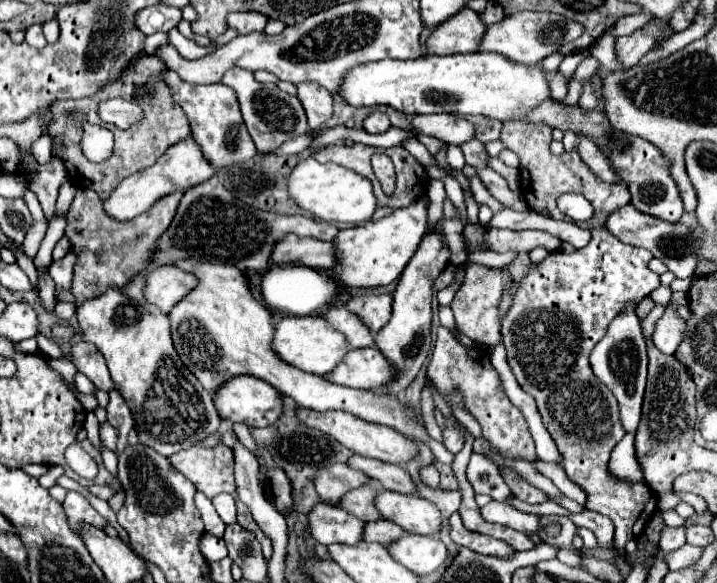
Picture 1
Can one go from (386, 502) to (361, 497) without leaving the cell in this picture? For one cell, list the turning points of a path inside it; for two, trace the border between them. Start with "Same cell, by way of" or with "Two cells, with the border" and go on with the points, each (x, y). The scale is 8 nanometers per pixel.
Two cells, with the border (382, 490), (378, 494), (378, 497), (375, 497), (375, 507), (378, 508), (378, 512), (380, 512), (380, 514), (382, 514), (384, 518)

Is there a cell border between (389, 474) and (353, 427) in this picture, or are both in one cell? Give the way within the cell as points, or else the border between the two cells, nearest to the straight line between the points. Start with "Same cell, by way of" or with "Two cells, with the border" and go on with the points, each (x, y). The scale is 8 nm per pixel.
Two cells, with the border (353, 453), (359, 454), (360, 456), (365, 456), (366, 458), (380, 460), (380, 462), (387, 462), (390, 464), (402, 466)

